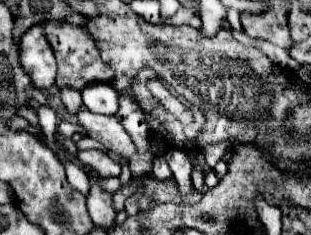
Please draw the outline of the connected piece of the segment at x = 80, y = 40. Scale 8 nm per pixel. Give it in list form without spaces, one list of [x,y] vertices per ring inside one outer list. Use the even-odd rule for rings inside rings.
[[[47,21],[43,23],[45,27],[45,39],[49,39],[49,45],[53,47],[55,59],[57,59],[57,85],[69,85],[73,89],[83,89],[85,85],[93,83],[93,81],[103,81],[109,83],[113,81],[113,71],[107,63],[103,63],[103,59],[99,57],[99,51],[95,47],[95,43],[91,41],[91,37],[87,35],[87,31],[83,27],[77,25],[69,25],[69,23],[57,23],[57,21]]]

